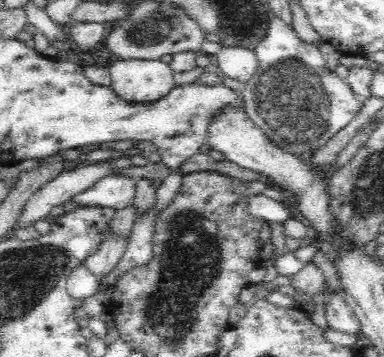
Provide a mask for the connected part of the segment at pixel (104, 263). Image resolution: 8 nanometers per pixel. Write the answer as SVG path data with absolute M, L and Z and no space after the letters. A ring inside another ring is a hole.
M109 236L104 242L102 242L98 252L90 255L84 261L83 266L87 268L87 271L102 282L110 272L120 263L120 258L124 254L126 246L126 240L123 238L113 238Z

